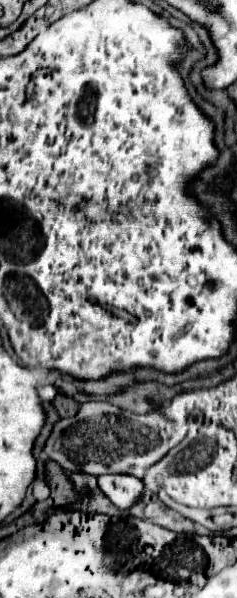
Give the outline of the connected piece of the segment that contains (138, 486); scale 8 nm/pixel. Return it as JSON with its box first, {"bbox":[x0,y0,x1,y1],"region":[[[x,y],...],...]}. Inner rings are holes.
{"bbox":[98,474,144,510],"region":[[[106,474],[98,476],[100,492],[120,510],[128,510],[144,496],[144,482],[130,474]]]}

